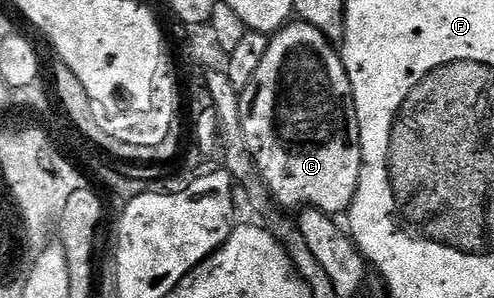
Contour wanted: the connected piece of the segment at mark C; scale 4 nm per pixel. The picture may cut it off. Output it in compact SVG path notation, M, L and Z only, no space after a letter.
M292 20L290 24L279 30L267 42L265 59L261 59L261 67L255 76L253 94L255 98L250 101L247 95L240 96L240 115L244 125L245 143L251 148L259 173L263 176L272 198L280 209L284 211L302 210L304 207L320 209L328 215L340 215L346 209L350 210L355 204L355 197L358 195L359 180L361 179L361 167L363 166L363 152L361 151L361 135L359 134L359 120L355 110L355 100L351 94L349 75L343 66L343 58L340 50L329 40L324 33L317 31L317 27L306 25L304 21Z

